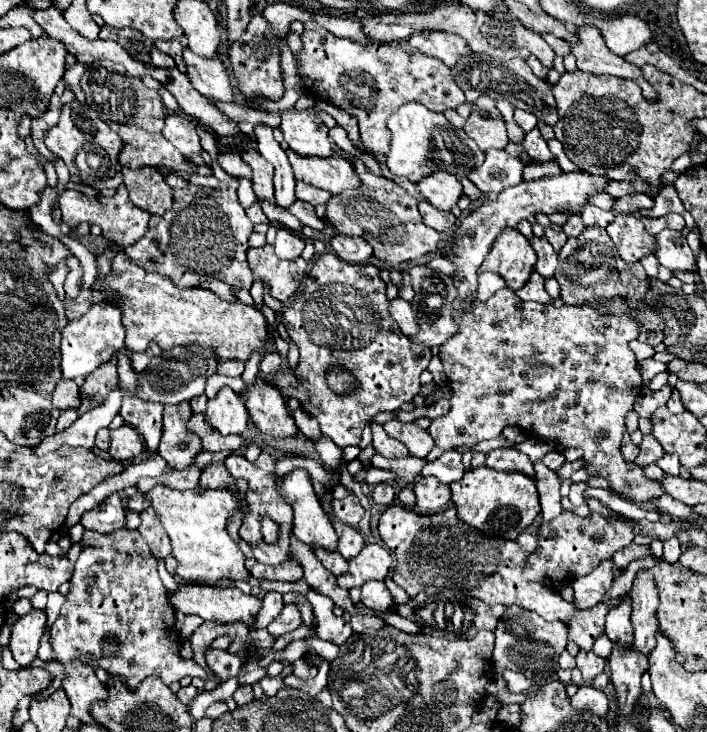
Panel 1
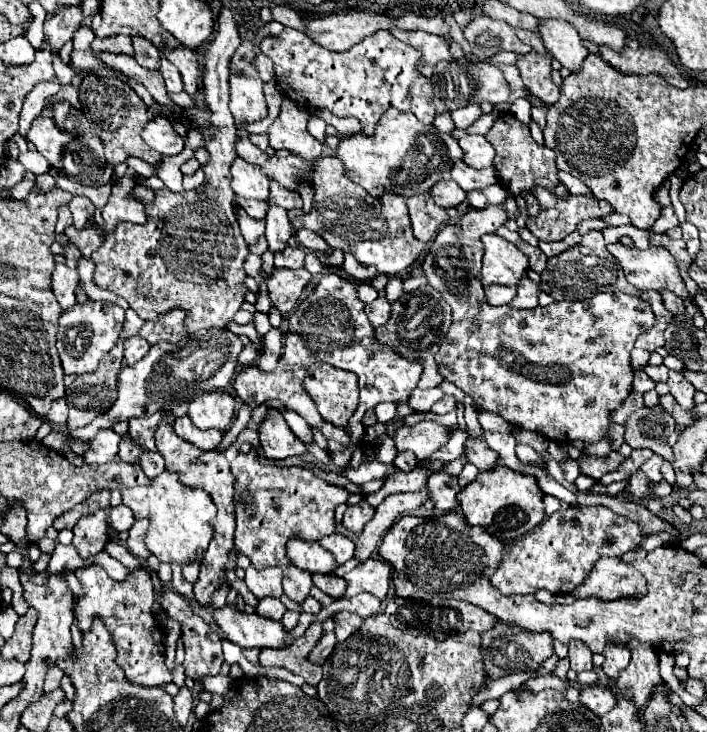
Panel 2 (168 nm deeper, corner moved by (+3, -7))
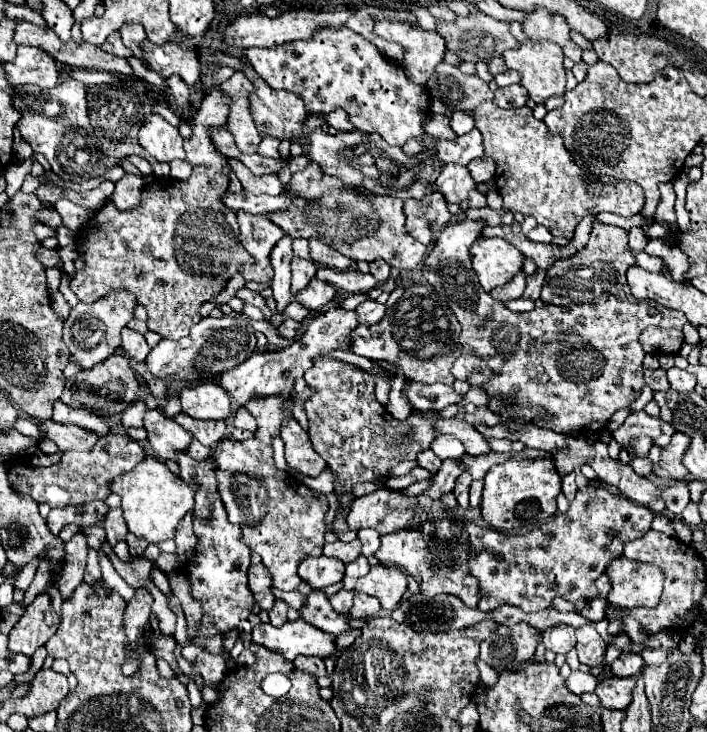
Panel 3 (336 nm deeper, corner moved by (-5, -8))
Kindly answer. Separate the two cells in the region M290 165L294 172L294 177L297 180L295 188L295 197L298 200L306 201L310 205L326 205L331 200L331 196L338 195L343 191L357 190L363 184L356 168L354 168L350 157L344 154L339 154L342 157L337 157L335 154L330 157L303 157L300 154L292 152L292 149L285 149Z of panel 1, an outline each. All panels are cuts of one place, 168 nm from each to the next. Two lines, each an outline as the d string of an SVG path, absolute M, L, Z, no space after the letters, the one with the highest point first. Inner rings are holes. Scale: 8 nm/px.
M285 149L297 182L304 181L317 189L324 189L331 196L343 191L357 190L363 184L350 157L335 154L330 157L303 157Z
M304 181L297 182L295 197L313 206L326 205L331 200L331 194L329 192L326 192L324 189L317 189Z

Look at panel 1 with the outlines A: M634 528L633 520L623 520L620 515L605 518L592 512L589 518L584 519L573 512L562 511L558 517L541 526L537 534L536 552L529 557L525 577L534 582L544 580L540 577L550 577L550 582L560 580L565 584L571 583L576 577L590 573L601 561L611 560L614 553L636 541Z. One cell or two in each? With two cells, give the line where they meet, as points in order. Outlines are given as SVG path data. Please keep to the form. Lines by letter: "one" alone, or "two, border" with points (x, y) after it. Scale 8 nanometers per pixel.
A: one

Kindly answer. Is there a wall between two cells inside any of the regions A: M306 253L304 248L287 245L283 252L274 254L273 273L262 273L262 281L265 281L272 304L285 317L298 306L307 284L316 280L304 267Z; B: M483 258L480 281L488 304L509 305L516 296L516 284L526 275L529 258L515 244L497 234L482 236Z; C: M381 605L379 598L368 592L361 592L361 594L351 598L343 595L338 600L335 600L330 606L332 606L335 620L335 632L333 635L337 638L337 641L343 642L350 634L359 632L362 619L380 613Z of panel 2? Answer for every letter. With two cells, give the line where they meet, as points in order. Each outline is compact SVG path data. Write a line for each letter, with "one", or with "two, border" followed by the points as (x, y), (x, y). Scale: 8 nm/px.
A: two, border (303, 267), (288, 268), (274, 269)
B: two, border (515, 287), (512, 285), (491, 284), (483, 288)
C: two, border (333, 614), (337, 611), (346, 610), (356, 613), (362, 618)

